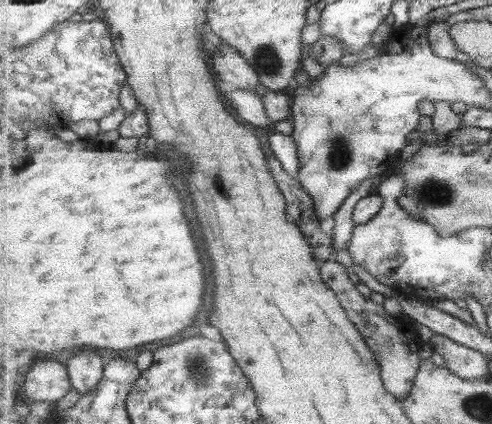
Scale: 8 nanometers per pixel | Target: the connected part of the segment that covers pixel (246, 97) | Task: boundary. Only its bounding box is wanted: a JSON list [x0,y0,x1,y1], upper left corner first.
[225,88,273,127]

